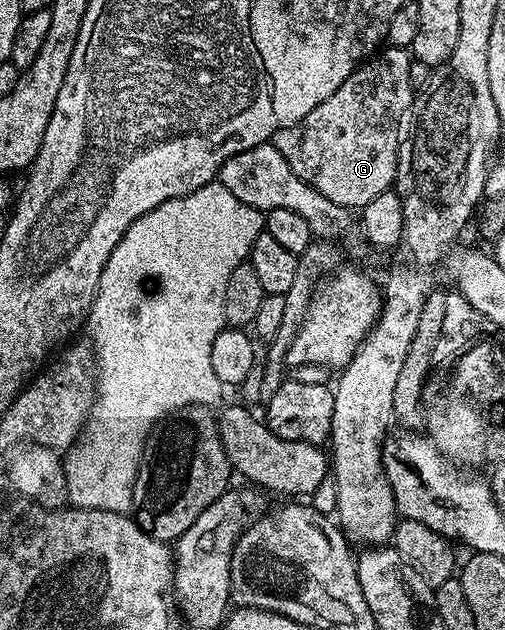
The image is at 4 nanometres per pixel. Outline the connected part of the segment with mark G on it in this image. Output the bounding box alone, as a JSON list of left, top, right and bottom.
[271,48,415,208]

